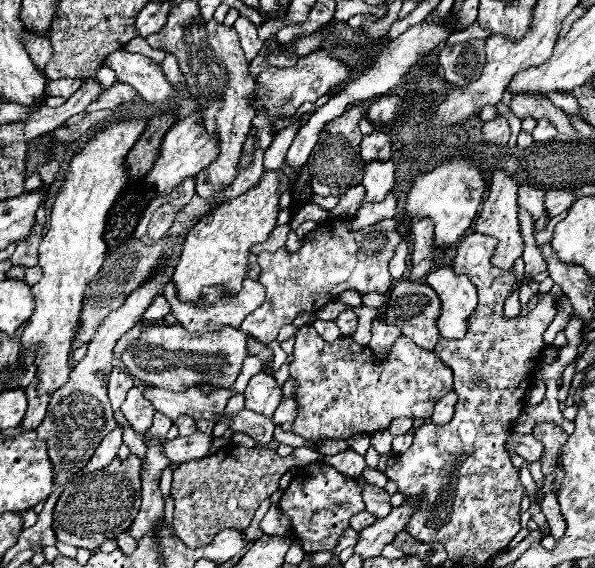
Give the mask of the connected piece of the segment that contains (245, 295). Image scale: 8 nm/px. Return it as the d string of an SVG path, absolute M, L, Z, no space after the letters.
M246 277L244 279L244 287L238 295L226 295L222 287L204 287L202 290L202 299L198 302L198 305L192 305L192 303L182 303L176 299L176 291L174 291L174 285L168 283L168 287L164 289L164 297L170 301L170 313L176 315L176 319L180 321L182 327L186 327L188 331L194 331L194 333L202 333L202 331L216 331L220 329L222 325L232 325L232 327L240 327L242 319L246 319L246 315L250 315L256 307L262 305L264 301L264 287Z

